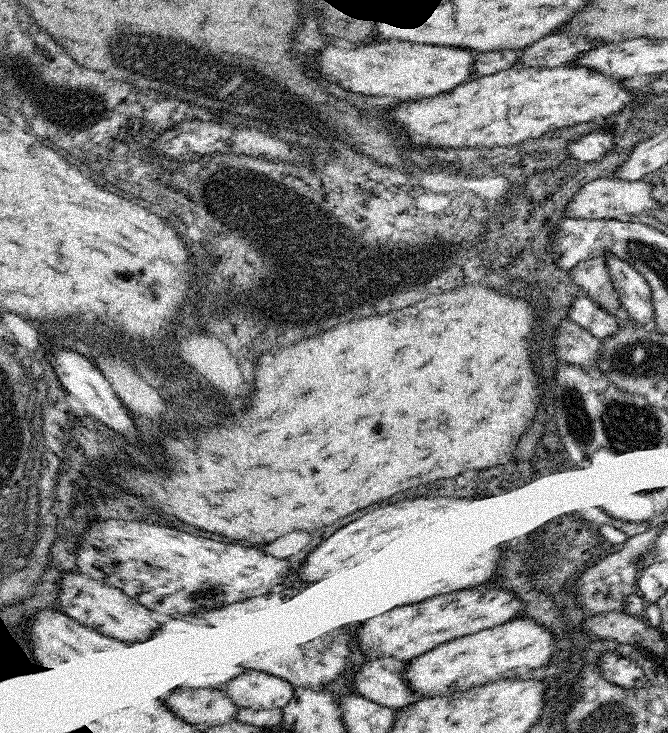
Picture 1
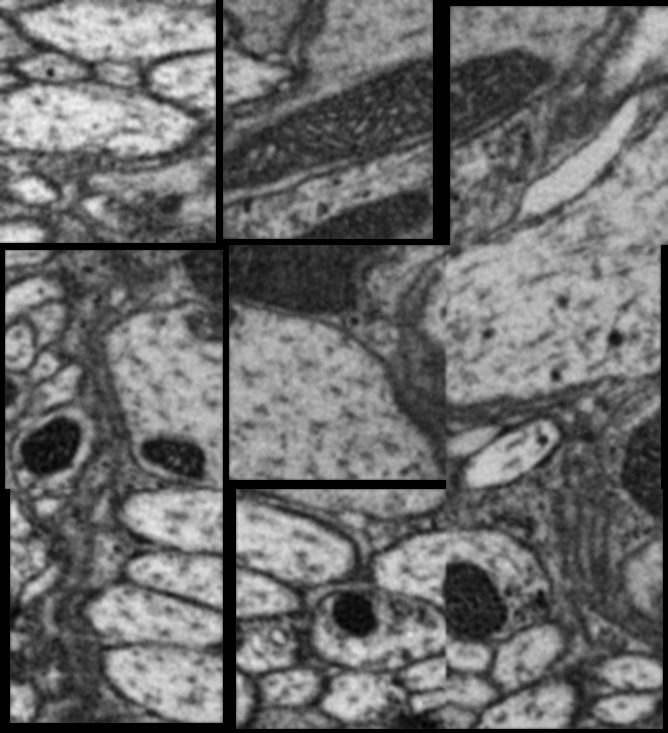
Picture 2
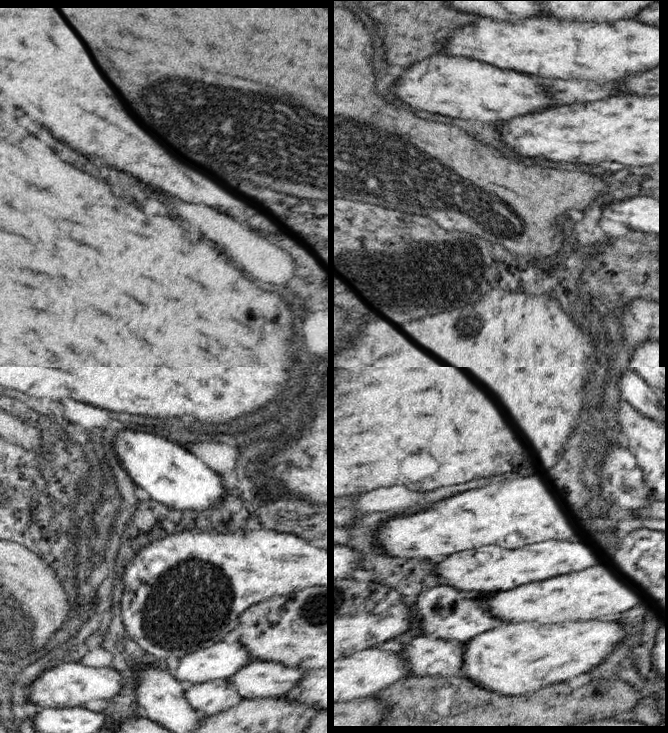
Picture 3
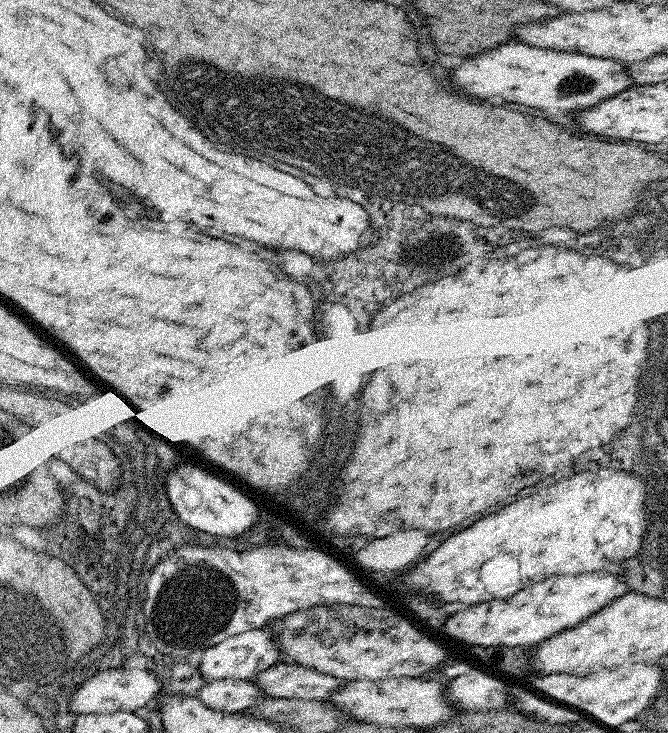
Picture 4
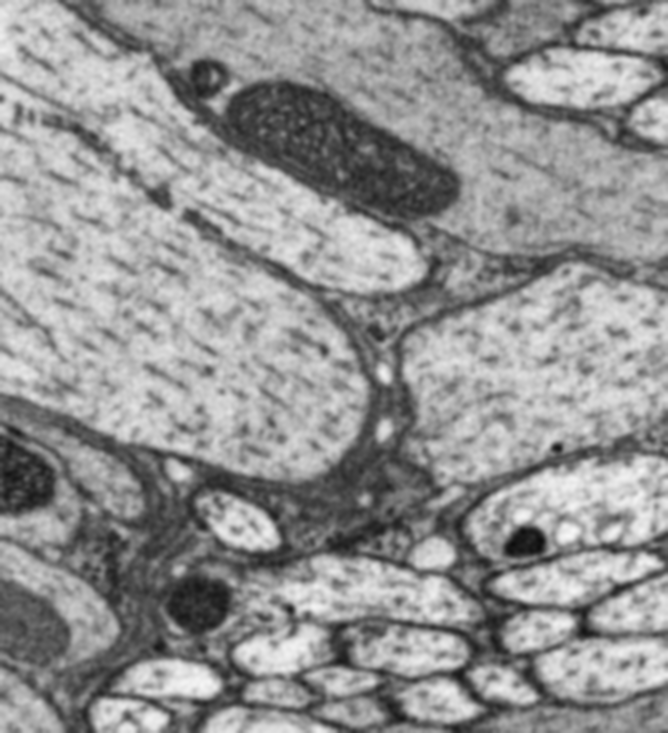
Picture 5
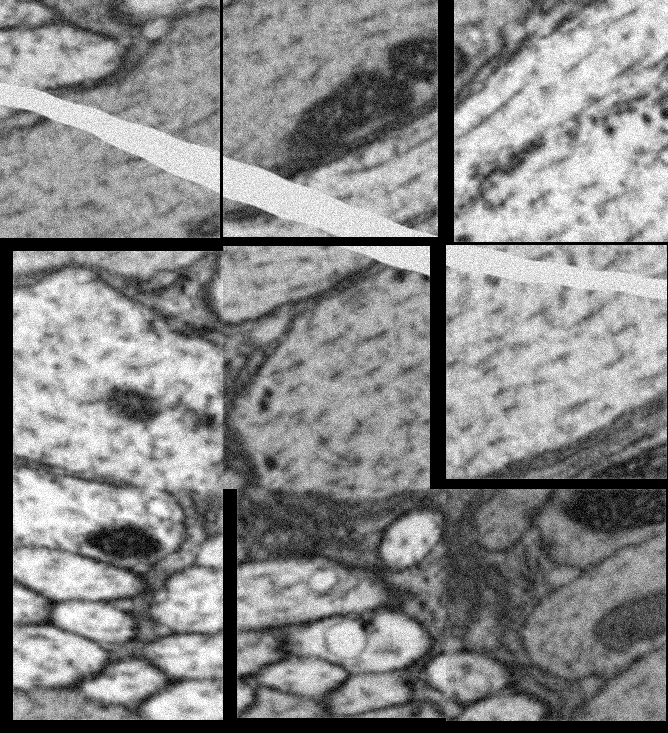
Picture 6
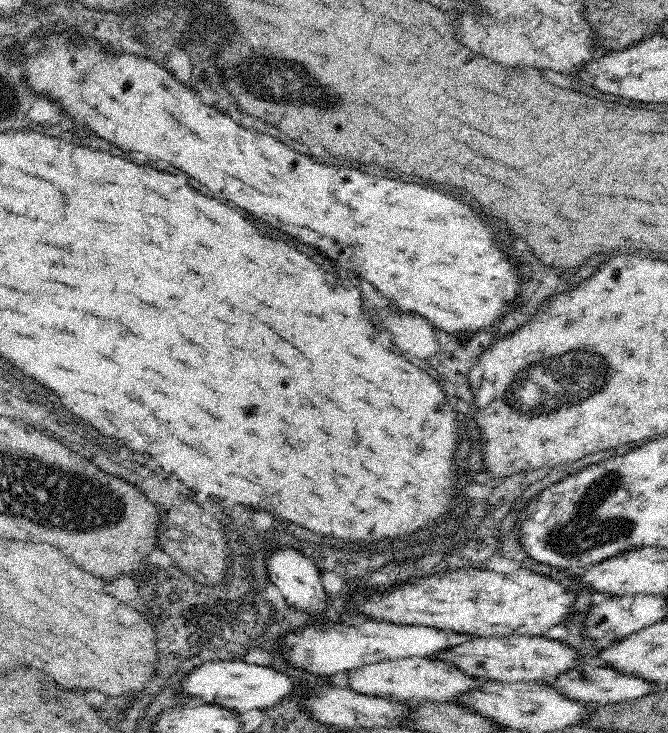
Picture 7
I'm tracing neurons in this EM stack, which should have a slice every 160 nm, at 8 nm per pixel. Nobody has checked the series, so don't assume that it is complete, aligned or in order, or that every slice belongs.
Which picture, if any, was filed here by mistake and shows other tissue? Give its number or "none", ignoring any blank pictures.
none

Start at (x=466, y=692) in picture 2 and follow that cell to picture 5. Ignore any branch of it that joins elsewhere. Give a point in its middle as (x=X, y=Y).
(x=288, y=693)

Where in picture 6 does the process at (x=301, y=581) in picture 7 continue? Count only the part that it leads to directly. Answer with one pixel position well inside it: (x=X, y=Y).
(x=407, y=540)

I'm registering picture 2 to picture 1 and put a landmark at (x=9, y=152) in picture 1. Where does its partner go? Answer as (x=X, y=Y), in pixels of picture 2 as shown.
(x=655, y=170)

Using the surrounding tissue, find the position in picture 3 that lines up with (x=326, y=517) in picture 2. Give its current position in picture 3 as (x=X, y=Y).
(x=363, y=507)

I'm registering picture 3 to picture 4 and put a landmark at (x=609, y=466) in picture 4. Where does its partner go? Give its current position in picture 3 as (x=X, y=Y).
(x=593, y=480)

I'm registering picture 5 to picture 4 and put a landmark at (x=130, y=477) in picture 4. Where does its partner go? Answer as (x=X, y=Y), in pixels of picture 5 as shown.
(x=119, y=482)

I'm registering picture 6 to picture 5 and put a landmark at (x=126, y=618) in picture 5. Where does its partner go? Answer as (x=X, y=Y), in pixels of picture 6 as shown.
(x=536, y=614)

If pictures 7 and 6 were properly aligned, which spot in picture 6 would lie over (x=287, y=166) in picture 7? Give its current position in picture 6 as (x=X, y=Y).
(x=376, y=145)

